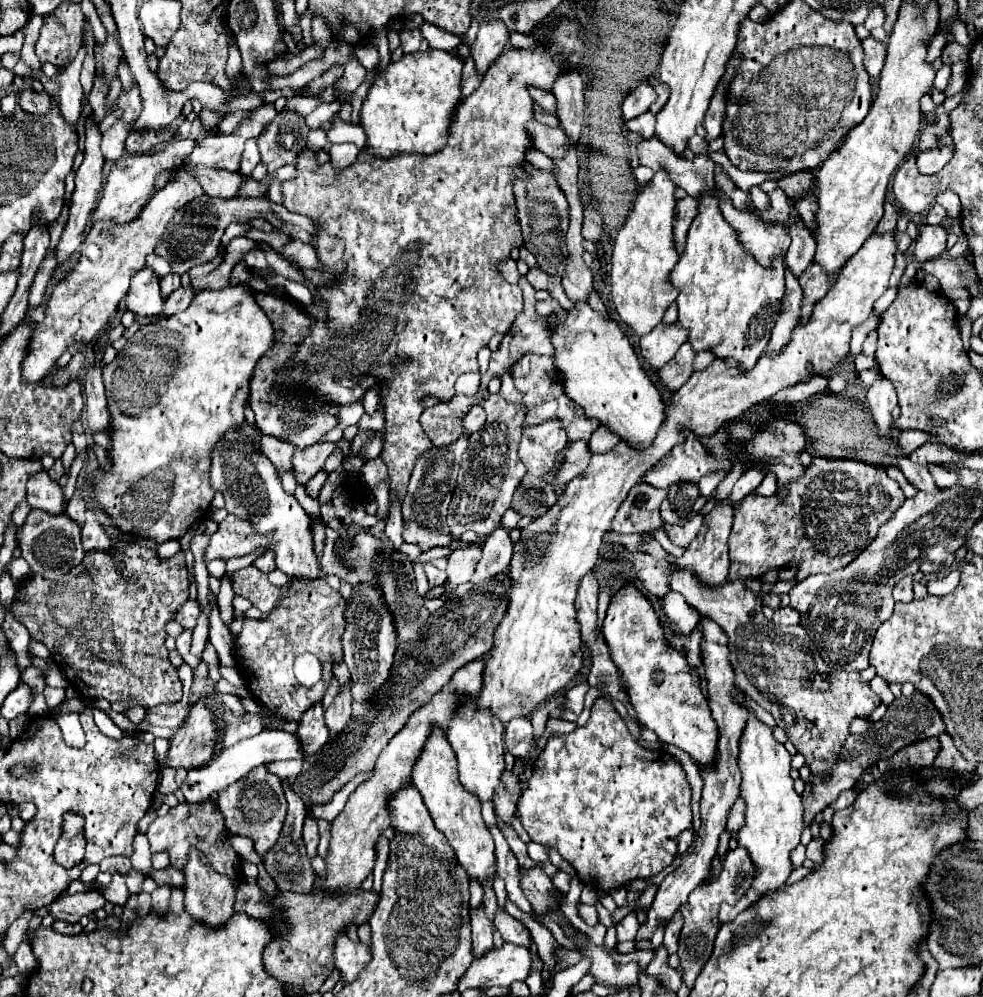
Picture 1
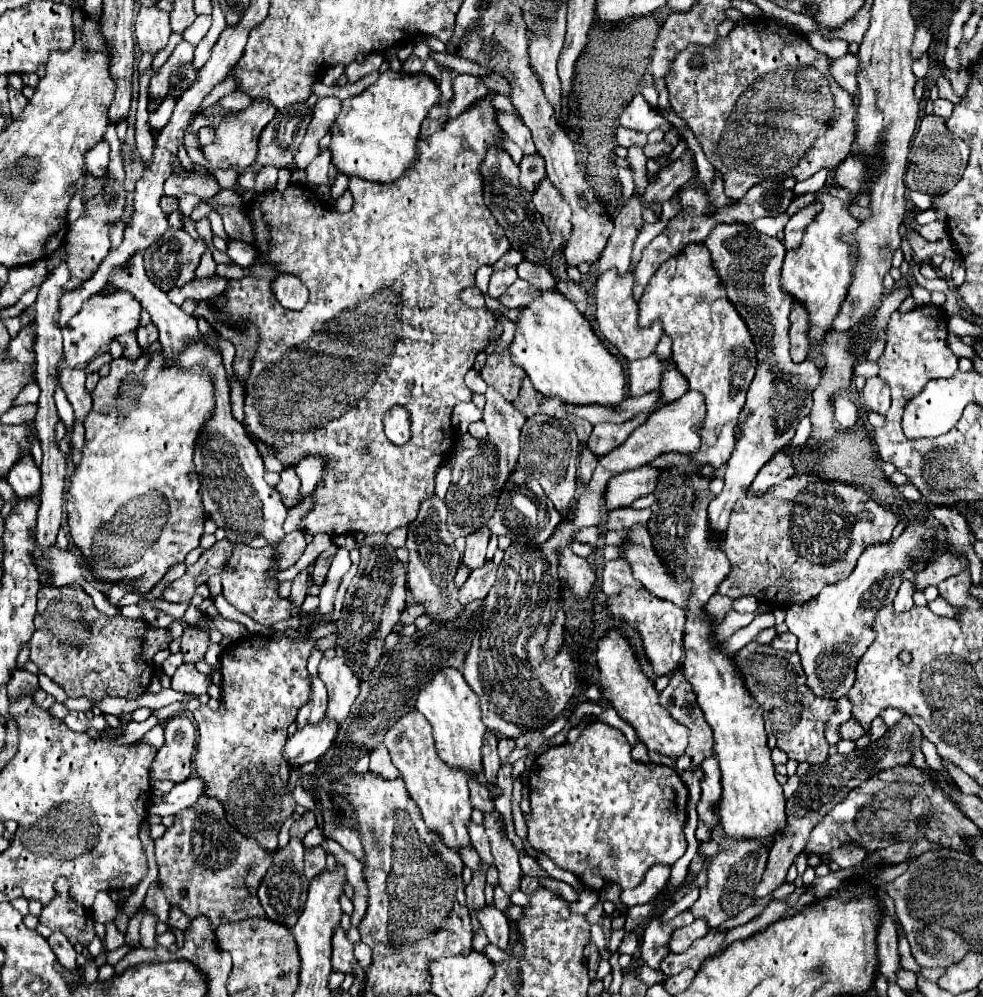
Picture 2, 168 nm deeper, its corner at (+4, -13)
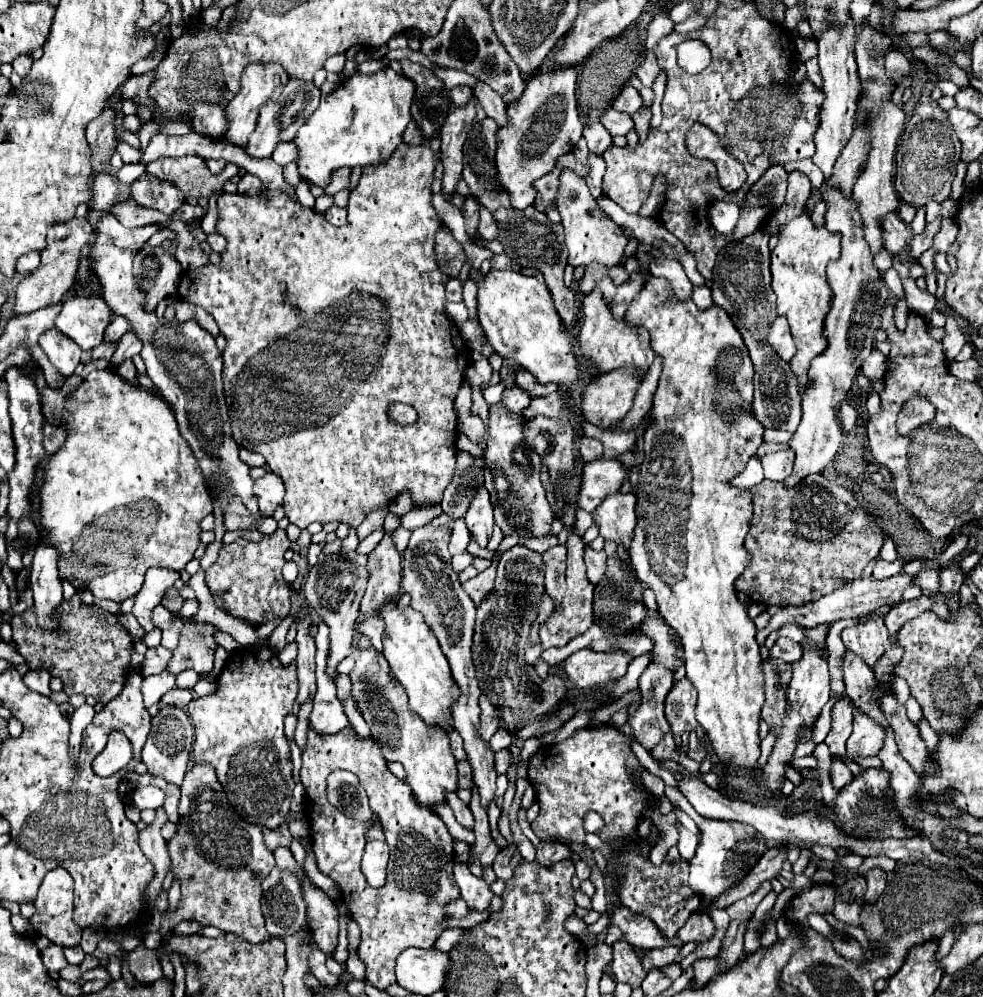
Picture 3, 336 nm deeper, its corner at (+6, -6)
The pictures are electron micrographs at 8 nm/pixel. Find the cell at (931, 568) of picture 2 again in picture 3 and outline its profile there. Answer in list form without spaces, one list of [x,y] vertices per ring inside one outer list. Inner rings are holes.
[[[897,573],[897,575],[893,575],[893,577],[889,577],[889,579],[881,579],[881,581],[877,581],[873,575],[869,575],[869,577],[865,577],[865,579],[849,581],[845,587],[841,587],[841,589],[833,591],[831,595],[821,597],[821,599],[813,601],[813,603],[807,603],[805,607],[783,607],[783,609],[779,609],[779,611],[771,617],[769,625],[757,633],[757,643],[763,645],[763,641],[767,639],[767,635],[769,635],[771,631],[777,631],[777,629],[779,629],[781,625],[785,625],[785,623],[797,623],[799,627],[807,627],[807,629],[809,629],[809,627],[817,627],[817,625],[821,625],[821,623],[835,623],[835,621],[839,621],[839,619],[855,619],[855,617],[867,615],[869,611],[879,609],[881,605],[893,607],[893,605],[901,603],[901,595],[903,595],[903,591],[905,591],[907,587],[911,587],[911,585],[915,583],[913,579],[915,579],[913,575],[905,575],[905,573]]]

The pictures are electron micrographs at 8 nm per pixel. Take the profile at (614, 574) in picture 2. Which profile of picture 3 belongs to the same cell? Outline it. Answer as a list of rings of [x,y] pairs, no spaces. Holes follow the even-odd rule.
[[[587,547],[585,549],[585,565],[587,565],[589,579],[595,585],[599,581],[603,581],[605,573],[607,573],[607,555],[605,555],[605,551],[593,551],[591,547]]]

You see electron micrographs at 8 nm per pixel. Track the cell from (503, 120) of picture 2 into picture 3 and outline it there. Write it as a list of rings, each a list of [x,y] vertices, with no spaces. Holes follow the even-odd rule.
[[[477,83],[477,85],[473,87],[473,91],[477,93],[477,99],[479,99],[481,107],[485,109],[487,117],[495,119],[501,127],[509,123],[509,119],[507,119],[509,115],[507,115],[507,105],[505,105],[505,101],[503,101],[503,99],[489,87],[489,85]]]

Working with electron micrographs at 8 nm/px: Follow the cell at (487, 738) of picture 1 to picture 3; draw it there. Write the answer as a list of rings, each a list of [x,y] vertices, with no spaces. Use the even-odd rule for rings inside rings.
[[[387,603],[379,615],[385,619],[387,623],[385,631],[389,633],[389,637],[383,641],[383,653],[391,665],[393,675],[409,695],[411,711],[415,711],[431,727],[439,727],[445,733],[449,733],[449,729],[455,727],[451,707],[459,699],[461,689],[451,675],[449,661],[443,655],[437,639],[431,635],[429,627],[425,625],[423,615],[413,611],[411,607],[401,611],[395,603]]]

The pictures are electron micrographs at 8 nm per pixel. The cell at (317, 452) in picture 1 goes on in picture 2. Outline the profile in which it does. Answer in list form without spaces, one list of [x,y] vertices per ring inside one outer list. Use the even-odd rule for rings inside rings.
[[[287,468],[287,470],[281,472],[281,480],[277,482],[275,490],[281,494],[283,504],[285,504],[287,508],[291,508],[291,506],[295,504],[295,500],[297,500],[297,496],[299,496],[299,486],[301,486],[301,482],[299,482],[295,470]]]

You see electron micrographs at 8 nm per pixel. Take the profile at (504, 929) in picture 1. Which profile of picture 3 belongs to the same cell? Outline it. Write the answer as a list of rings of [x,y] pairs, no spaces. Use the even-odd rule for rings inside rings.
[[[455,863],[453,873],[455,873],[455,883],[461,889],[461,897],[467,901],[469,909],[487,911],[487,907],[493,899],[493,891],[489,889],[489,885],[483,879],[475,877],[465,863]]]

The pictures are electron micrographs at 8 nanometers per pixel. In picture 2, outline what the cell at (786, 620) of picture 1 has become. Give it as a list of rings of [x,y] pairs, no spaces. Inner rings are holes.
[[[785,632],[785,634],[779,634],[773,638],[771,646],[775,650],[781,650],[781,652],[795,652],[797,650],[797,638],[791,634],[791,632]]]

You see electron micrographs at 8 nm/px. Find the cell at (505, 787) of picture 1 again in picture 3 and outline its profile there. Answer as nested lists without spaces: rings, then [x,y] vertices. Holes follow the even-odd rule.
[[[481,695],[479,703],[481,703],[481,737],[485,741],[489,741],[493,737],[493,733],[499,729],[499,715],[497,715],[497,709],[493,707],[493,703],[485,695]]]

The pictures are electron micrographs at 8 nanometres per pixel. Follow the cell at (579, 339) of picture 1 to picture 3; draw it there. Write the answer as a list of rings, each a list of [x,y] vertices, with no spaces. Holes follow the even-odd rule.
[[[471,271],[471,277],[475,279],[479,291],[477,291],[477,315],[479,323],[485,329],[489,345],[505,359],[513,359],[521,369],[529,371],[539,383],[557,383],[573,387],[581,379],[581,365],[577,363],[577,357],[573,355],[573,343],[571,335],[563,325],[563,319],[559,317],[551,291],[545,283],[537,281],[531,275],[513,273],[513,271],[489,271],[487,277],[483,277],[479,271]]]

